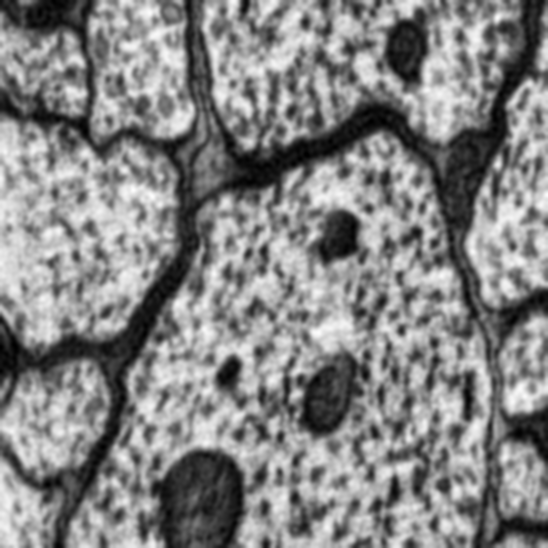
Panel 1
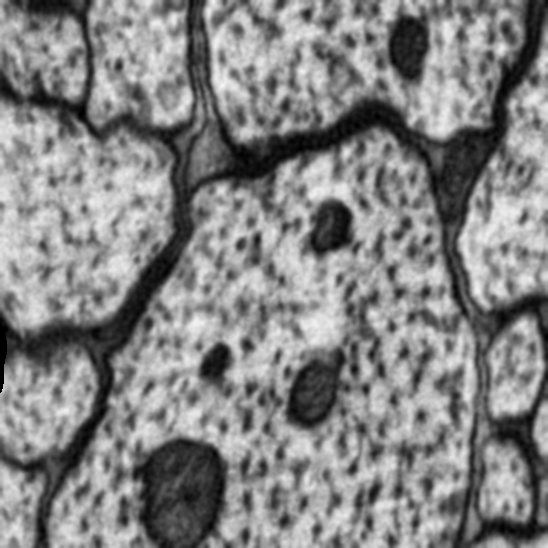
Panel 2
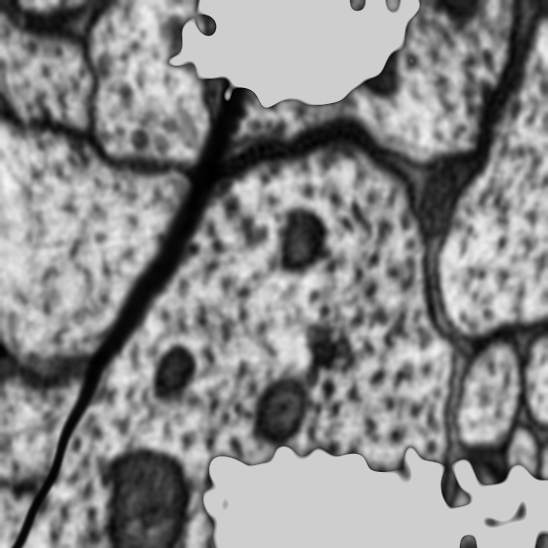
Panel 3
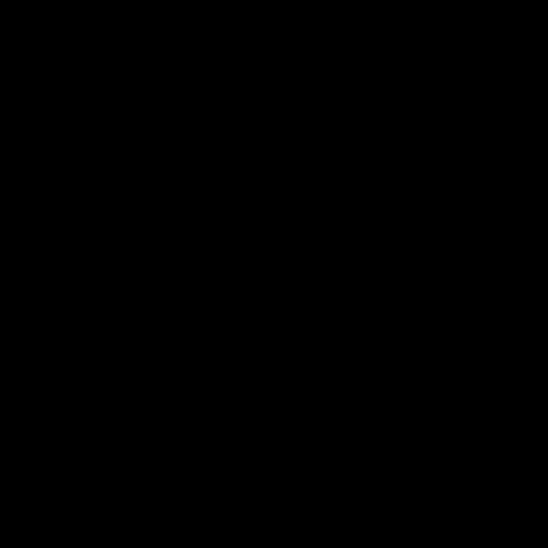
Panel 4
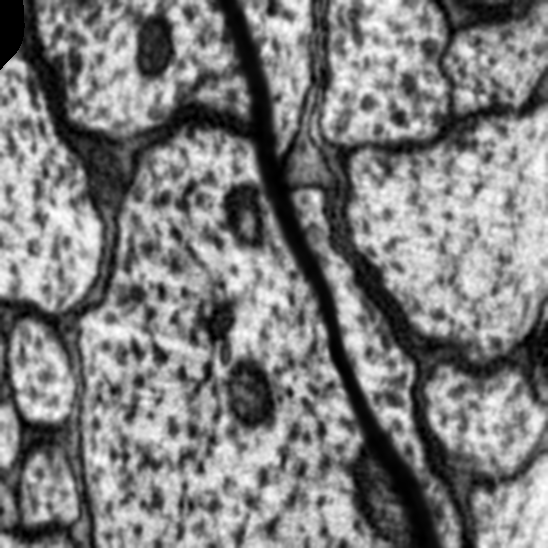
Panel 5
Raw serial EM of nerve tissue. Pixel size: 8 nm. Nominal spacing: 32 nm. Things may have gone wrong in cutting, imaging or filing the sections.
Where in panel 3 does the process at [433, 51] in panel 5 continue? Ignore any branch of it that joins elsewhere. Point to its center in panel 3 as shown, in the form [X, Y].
[145, 50]

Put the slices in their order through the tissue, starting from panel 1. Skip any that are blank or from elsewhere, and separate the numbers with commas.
1, 2, 3, 5

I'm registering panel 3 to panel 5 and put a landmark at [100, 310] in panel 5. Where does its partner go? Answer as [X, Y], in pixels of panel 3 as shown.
[436, 336]

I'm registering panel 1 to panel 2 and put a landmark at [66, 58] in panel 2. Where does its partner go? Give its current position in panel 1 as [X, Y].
[67, 76]

